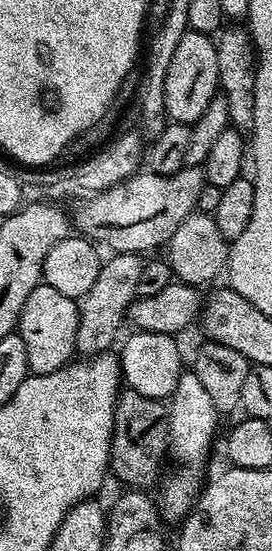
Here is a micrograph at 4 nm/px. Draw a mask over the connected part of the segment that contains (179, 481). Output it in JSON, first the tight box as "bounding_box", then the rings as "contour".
{"bounding_box":[156,372,220,520],"contour":[[[193,372],[182,373],[180,384],[176,384],[176,392],[168,399],[168,417],[170,420],[168,458],[171,463],[174,461],[174,467],[171,470],[169,467],[165,471],[160,482],[162,491],[156,494],[156,502],[163,519],[182,520],[194,509],[194,503],[204,489],[202,469],[206,466],[206,457],[210,454],[210,445],[214,442],[214,433],[217,432],[220,421],[216,404],[212,404],[204,384],[200,384],[200,376],[196,376]]]}

